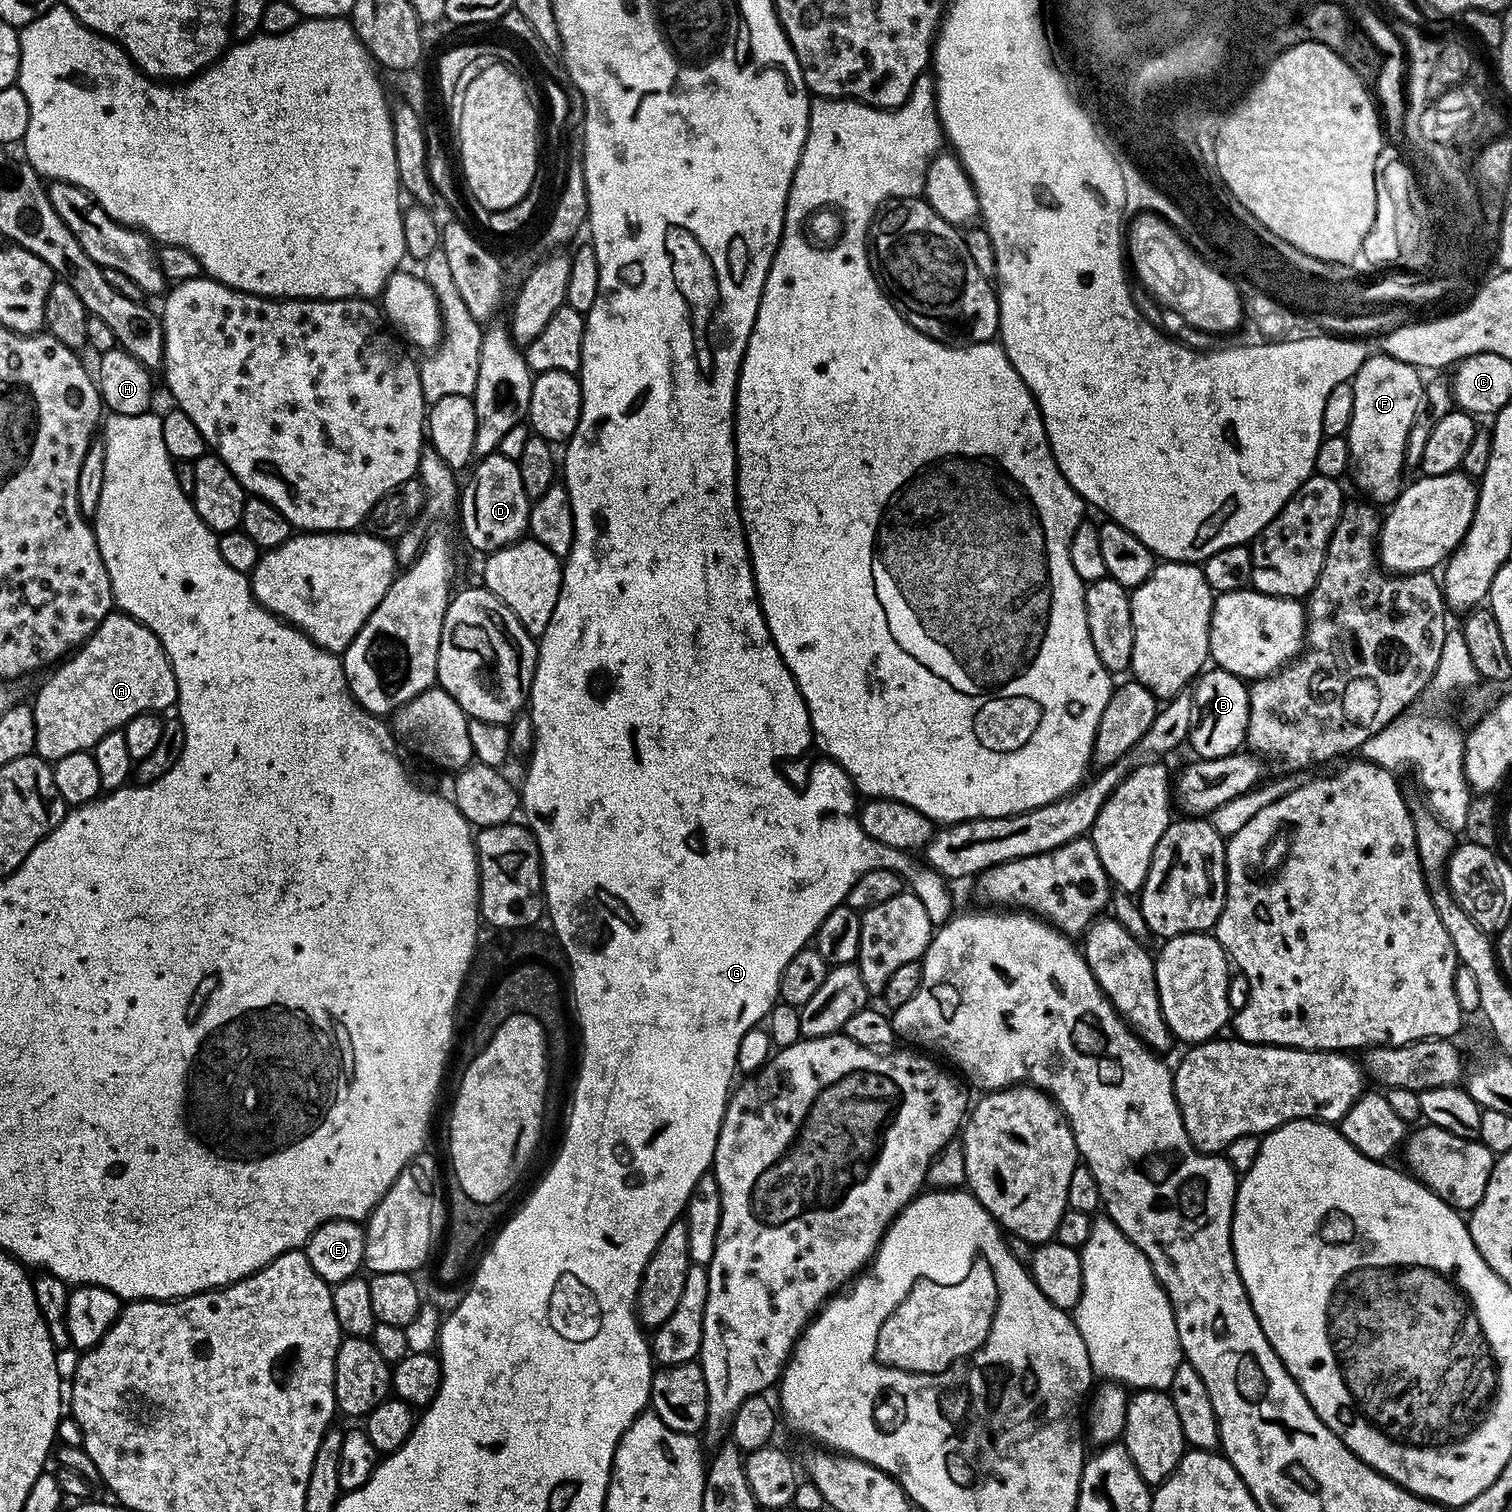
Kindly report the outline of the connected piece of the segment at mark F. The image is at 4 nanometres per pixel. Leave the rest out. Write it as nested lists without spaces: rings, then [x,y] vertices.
[[[1378,352],[1368,357],[1351,380],[1354,413],[1345,436],[1350,446],[1351,462],[1359,488],[1377,505],[1390,506],[1404,486],[1405,446],[1415,411],[1424,393],[1419,369]]]

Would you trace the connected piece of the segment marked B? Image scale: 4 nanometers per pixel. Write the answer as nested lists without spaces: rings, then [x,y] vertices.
[[[1212,666],[1195,681],[1195,688],[1194,723],[1190,733],[1190,745],[1197,752],[1195,755],[1201,760],[1213,760],[1241,751],[1248,738],[1250,722],[1249,685],[1240,677]]]

